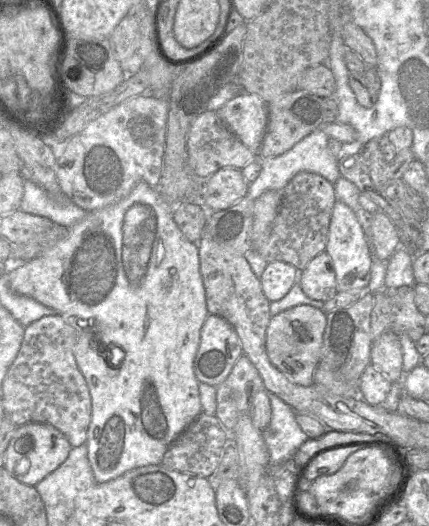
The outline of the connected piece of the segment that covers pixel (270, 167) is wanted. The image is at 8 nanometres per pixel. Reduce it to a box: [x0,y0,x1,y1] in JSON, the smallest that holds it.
[248,129,340,199]

